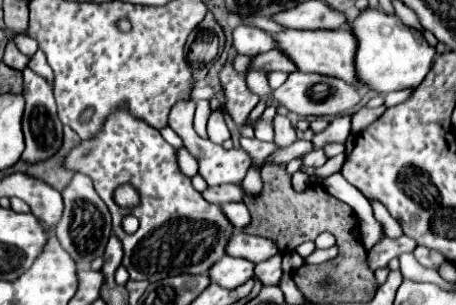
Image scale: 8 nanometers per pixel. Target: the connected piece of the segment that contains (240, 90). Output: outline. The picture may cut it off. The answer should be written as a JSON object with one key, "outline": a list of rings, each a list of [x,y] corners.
{"outline":[[[234,55],[226,59],[224,67],[218,73],[222,93],[224,93],[222,109],[232,117],[232,121],[238,127],[242,127],[242,125],[248,125],[248,115],[260,97],[246,87],[246,73],[236,73],[236,69],[232,67],[232,61],[234,61]]]}

